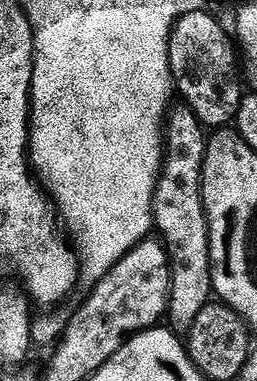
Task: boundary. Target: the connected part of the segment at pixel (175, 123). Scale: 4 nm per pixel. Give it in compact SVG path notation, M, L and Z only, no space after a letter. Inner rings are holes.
M180 104L180 107L171 111L170 117L166 122L166 157L162 162L160 171L160 181L156 183L156 195L152 198L152 213L154 215L154 226L157 231L164 233L163 239L170 247L170 258L174 263L174 277L172 279L172 289L177 295L180 294L209 294L213 293L212 289L212 252L210 246L210 236L208 235L208 213L204 211L204 157L208 152L208 138L206 137L206 127L200 122L198 116L194 114L188 106Z

